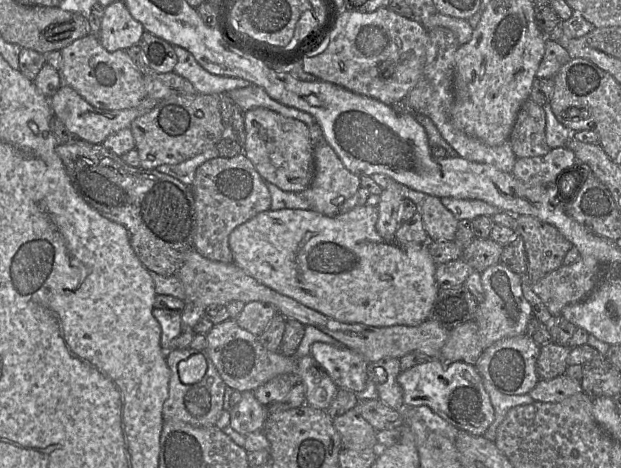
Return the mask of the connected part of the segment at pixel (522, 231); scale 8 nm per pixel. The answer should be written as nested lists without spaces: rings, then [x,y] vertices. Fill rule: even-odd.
[[[514,215],[517,219],[516,233],[523,238],[528,258],[528,271],[524,278],[537,282],[551,271],[563,265],[563,260],[572,244],[554,226],[529,215]]]

